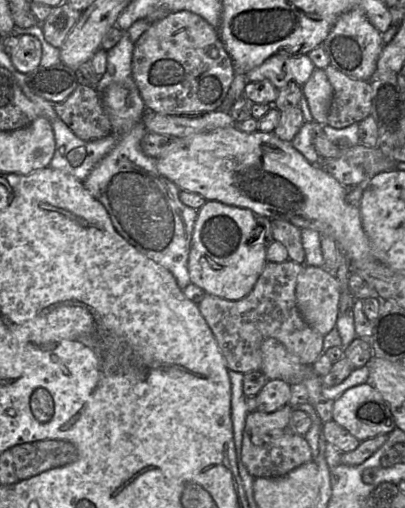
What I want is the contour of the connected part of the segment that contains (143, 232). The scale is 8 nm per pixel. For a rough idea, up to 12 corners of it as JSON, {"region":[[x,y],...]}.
{"region":[[123,31],[96,89],[119,83],[120,139],[83,181],[118,234],[183,290],[198,210],[141,140],[146,106]]}

